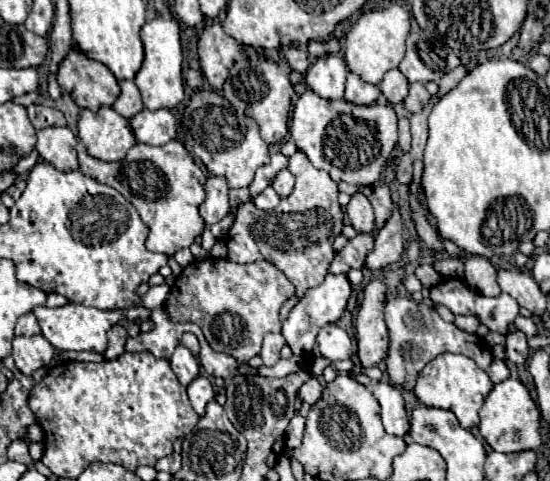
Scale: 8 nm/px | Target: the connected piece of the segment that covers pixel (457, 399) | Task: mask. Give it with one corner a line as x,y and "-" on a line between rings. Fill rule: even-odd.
442,353
420,371
414,393
416,393
418,401
428,407
450,409
458,417
458,421
464,429
472,429
480,423
478,411
480,411
486,395
492,391
492,387
494,387
494,383
490,381
488,373
484,369
480,369
470,357
458,355
458,353

